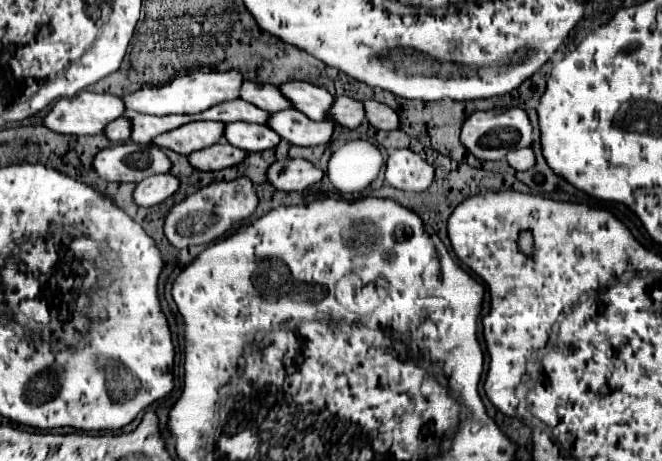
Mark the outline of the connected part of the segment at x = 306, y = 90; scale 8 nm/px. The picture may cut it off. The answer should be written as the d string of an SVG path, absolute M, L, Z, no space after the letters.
M289 81L289 83L283 83L279 89L293 103L295 109L303 111L313 121L327 119L327 111L335 101L335 97L327 89L305 81Z

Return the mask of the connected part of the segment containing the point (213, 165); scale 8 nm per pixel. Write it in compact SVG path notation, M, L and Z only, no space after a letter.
M221 141L215 143L215 147L195 151L195 155L189 155L189 161L193 167L199 167L199 171L221 171L243 163L247 155L247 151L231 147L227 141Z

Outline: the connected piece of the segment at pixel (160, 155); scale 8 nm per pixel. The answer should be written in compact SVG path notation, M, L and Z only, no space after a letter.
M121 143L99 151L93 167L107 181L139 183L145 177L169 173L173 165L161 147Z

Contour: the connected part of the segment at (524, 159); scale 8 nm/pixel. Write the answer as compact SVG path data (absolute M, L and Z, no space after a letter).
M533 149L511 151L511 153L507 155L507 161L509 161L509 165L511 165L513 169L517 169L517 171L527 171L527 169L535 167L535 163L537 163Z

